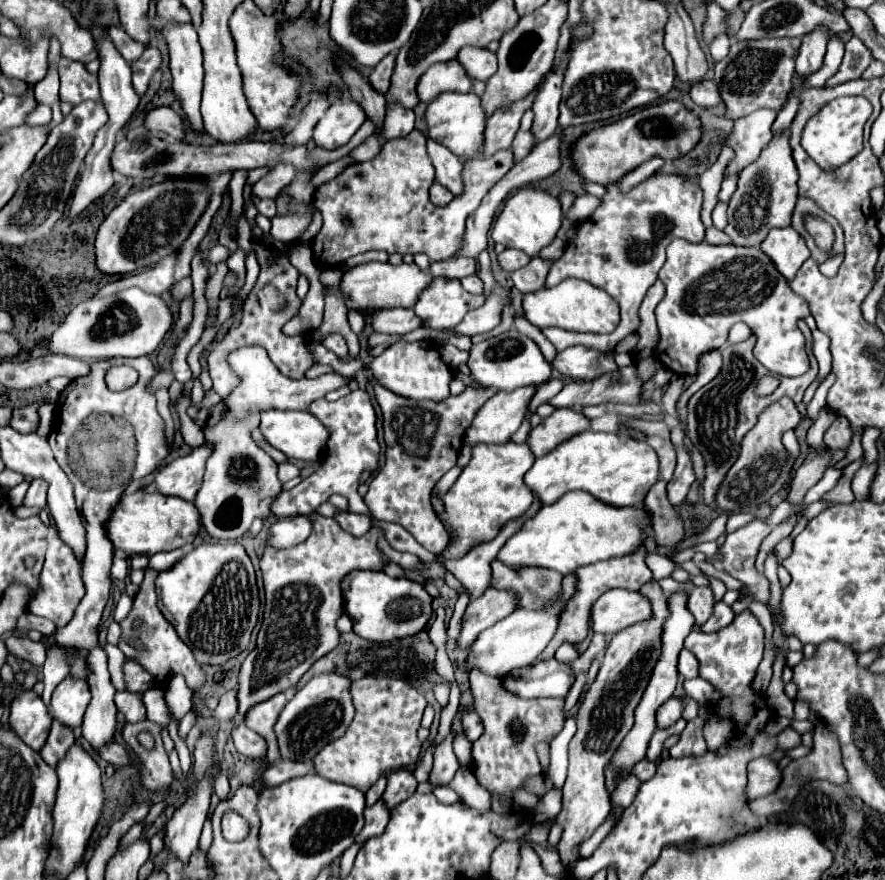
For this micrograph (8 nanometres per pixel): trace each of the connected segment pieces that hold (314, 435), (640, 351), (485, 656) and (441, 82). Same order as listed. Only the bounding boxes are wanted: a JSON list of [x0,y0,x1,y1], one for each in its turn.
[[259,409,329,461],[633,281,665,363],[465,573,575,679],[417,59,471,103]]

